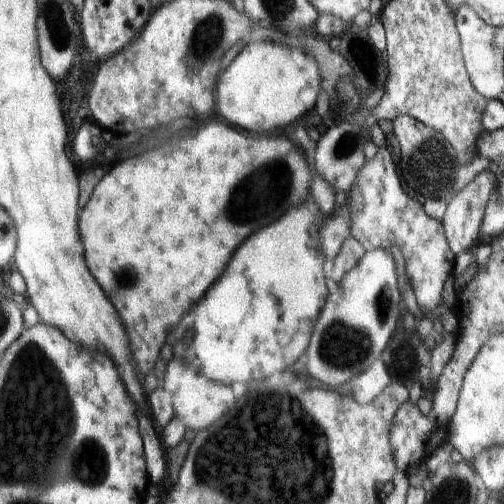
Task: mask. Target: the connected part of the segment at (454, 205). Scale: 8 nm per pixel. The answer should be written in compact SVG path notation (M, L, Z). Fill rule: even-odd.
M487 169L480 172L472 182L468 182L460 192L447 199L446 214L444 214L441 222L448 248L452 250L454 255L462 254L466 250L473 250L477 246L480 238L480 224L482 224L484 219L486 204L490 201L490 196L492 196L497 184L495 174Z

